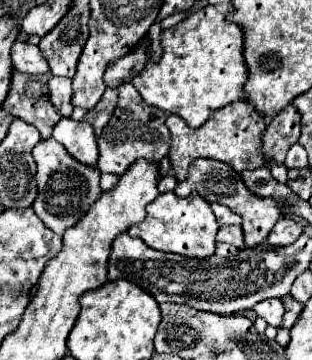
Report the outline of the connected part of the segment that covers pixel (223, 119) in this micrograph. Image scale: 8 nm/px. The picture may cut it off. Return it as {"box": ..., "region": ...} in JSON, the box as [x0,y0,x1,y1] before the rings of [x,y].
{"box":[167,102,265,182],"region":[[[231,102],[225,108],[217,110],[201,128],[189,128],[181,116],[169,116],[167,128],[171,130],[171,166],[175,178],[181,182],[187,178],[187,168],[195,158],[215,158],[227,162],[237,172],[255,170],[265,164],[265,156],[261,152],[261,136],[265,130],[263,116],[257,114],[251,102]]]}

